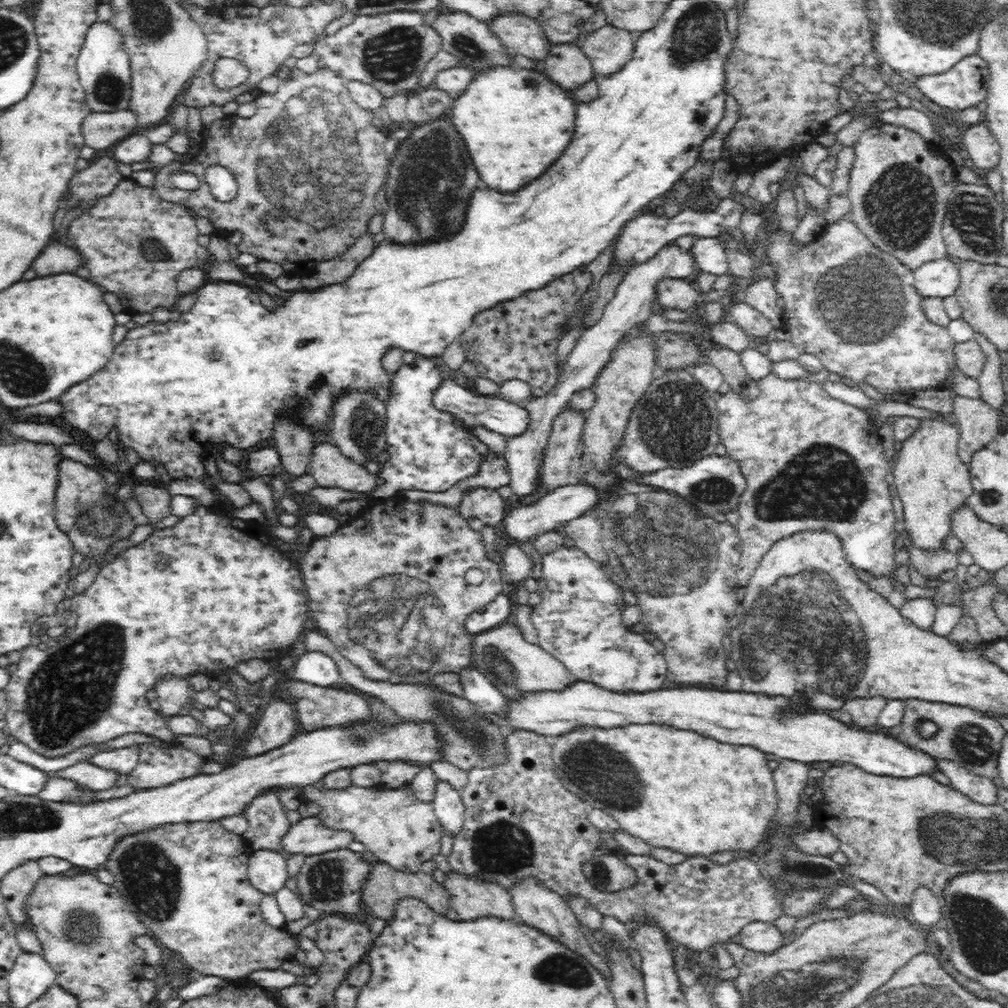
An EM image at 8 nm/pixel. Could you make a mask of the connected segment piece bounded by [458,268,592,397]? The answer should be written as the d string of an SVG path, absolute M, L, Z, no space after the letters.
M580 268L553 281L548 287L528 291L520 298L498 304L477 315L458 341L478 376L498 386L508 380L522 380L530 384L533 397L548 393L560 374L556 349L561 334L557 327L565 324L570 317L577 316L576 304L591 284L592 274Z

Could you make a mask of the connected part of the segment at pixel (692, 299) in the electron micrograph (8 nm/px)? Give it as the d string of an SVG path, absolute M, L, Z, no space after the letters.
M667 279L658 286L659 304L664 309L688 310L702 305L701 292L690 286L690 280Z

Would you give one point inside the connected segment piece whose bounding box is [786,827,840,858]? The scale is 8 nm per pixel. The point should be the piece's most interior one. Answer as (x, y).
(816, 841)

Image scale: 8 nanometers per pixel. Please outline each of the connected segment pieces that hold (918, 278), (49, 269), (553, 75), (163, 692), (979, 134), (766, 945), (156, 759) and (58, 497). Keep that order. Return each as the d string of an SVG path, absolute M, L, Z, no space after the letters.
M948 259L932 260L913 270L914 284L920 296L944 299L955 294L961 282L960 272Z
M50 244L32 262L32 268L38 276L50 276L56 272L74 272L82 262L80 254L68 246Z
M553 45L543 61L545 75L566 90L576 90L592 80L590 59L577 45Z
M162 675L153 689L158 696L158 712L166 718L179 715L179 711L194 699L195 690L190 686L188 676Z
M978 122L969 126L963 133L962 142L976 170L997 170L1001 148L987 125Z
M756 921L747 924L739 932L740 946L760 954L774 954L790 942L788 932L778 930L774 923Z
M140 745L140 763L132 771L129 783L136 791L161 788L200 774L205 760L186 748Z
M62 458L57 462L57 487L55 490L55 516L60 531L66 533L76 552L91 562L98 562L102 554L118 540L128 538L136 527L125 514L124 506L106 495L108 484L102 474L86 464Z

